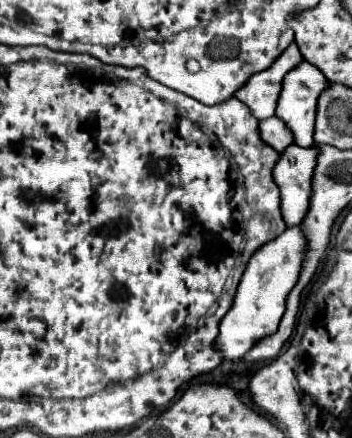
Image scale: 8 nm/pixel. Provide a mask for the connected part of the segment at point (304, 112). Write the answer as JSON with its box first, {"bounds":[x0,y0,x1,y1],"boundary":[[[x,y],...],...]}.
{"bounds":[276,60,328,148],"boundary":[[[302,60],[296,68],[292,68],[284,80],[282,80],[282,92],[278,98],[278,106],[276,106],[276,116],[286,124],[286,128],[292,132],[294,142],[302,148],[312,146],[314,142],[314,118],[316,118],[316,100],[320,96],[320,92],[326,88],[328,80],[324,78],[324,74],[314,68],[310,62]]]}

